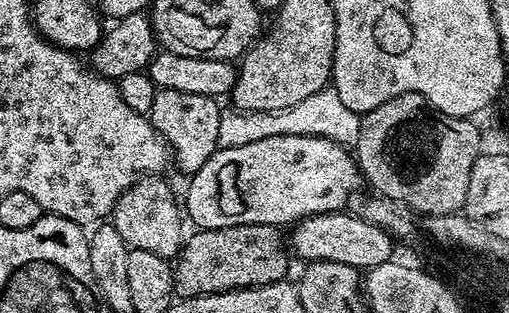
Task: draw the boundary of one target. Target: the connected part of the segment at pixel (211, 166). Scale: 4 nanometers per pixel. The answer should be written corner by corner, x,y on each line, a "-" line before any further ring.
285,136
262,138
246,145
218,147
199,170
188,177
189,189
183,192
183,208
198,229
226,228
240,224
296,225
308,216
318,216
328,212
340,212
346,207
349,195
363,184
363,173
357,167
354,153
344,144
327,137

